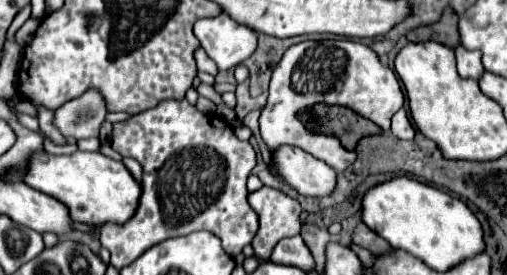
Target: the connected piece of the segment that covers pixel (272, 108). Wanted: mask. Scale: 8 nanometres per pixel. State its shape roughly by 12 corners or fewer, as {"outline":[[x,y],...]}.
{"outline":[[303,41],[271,75],[259,117],[271,153],[301,147],[345,171],[356,153],[299,129],[317,103],[389,131],[399,79],[371,47]]}

